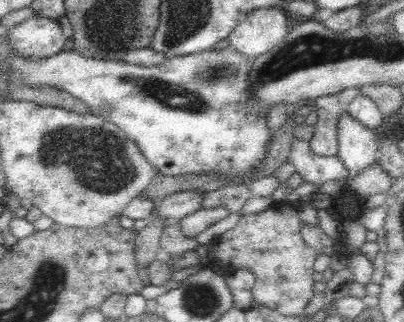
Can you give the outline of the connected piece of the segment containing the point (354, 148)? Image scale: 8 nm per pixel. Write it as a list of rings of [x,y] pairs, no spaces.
[[[343,112],[337,120],[338,157],[347,169],[344,186],[353,183],[353,178],[376,162],[378,142],[375,131],[353,118],[348,112]]]

